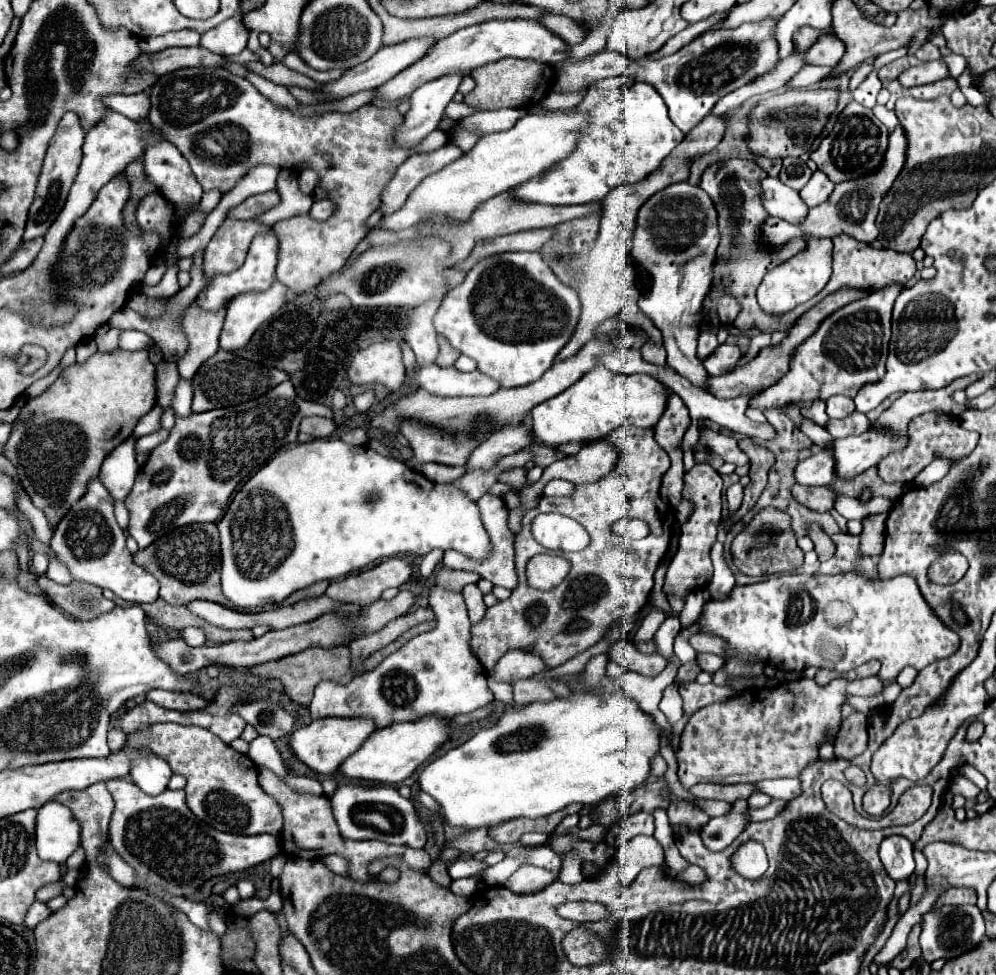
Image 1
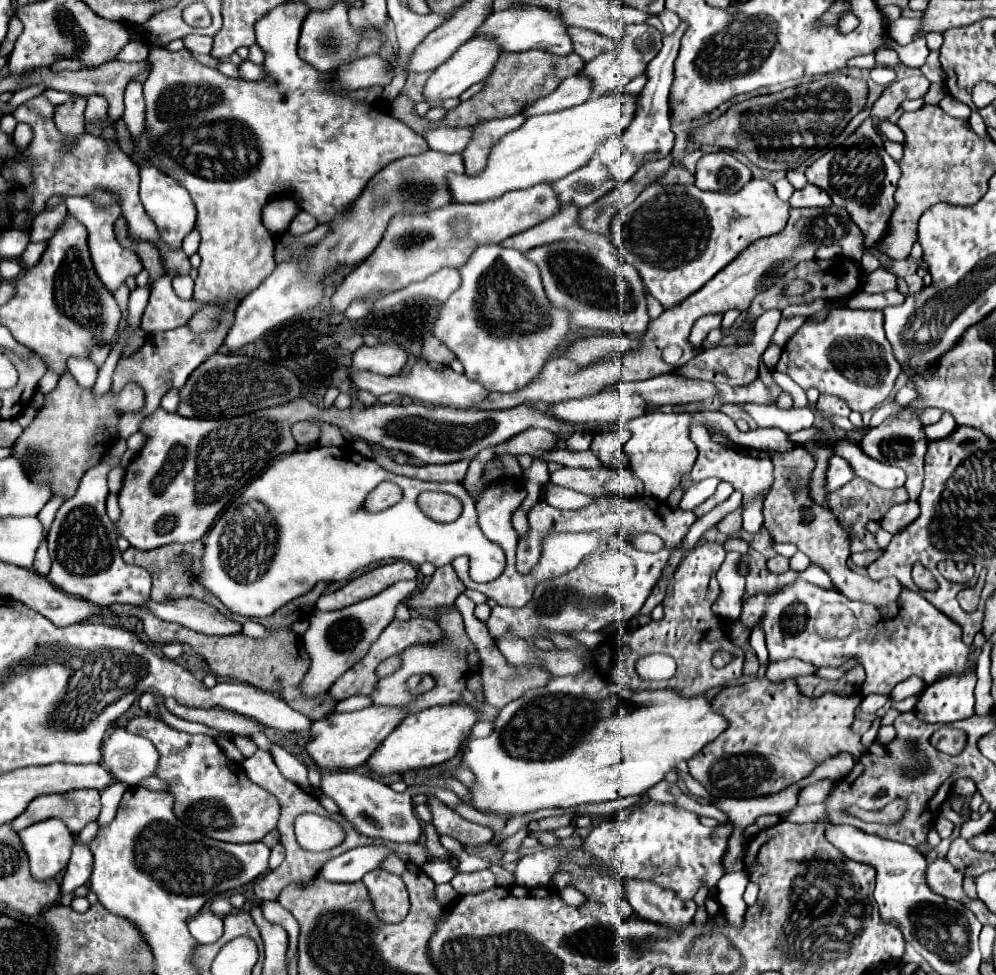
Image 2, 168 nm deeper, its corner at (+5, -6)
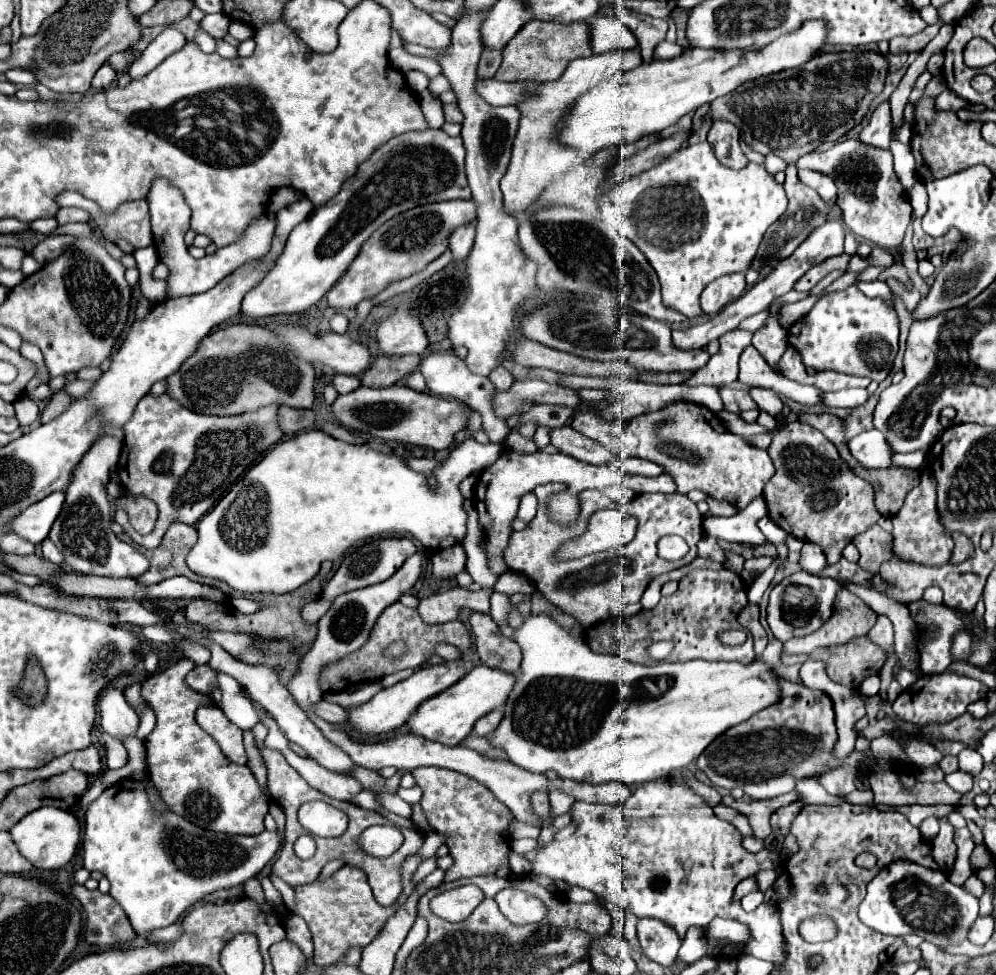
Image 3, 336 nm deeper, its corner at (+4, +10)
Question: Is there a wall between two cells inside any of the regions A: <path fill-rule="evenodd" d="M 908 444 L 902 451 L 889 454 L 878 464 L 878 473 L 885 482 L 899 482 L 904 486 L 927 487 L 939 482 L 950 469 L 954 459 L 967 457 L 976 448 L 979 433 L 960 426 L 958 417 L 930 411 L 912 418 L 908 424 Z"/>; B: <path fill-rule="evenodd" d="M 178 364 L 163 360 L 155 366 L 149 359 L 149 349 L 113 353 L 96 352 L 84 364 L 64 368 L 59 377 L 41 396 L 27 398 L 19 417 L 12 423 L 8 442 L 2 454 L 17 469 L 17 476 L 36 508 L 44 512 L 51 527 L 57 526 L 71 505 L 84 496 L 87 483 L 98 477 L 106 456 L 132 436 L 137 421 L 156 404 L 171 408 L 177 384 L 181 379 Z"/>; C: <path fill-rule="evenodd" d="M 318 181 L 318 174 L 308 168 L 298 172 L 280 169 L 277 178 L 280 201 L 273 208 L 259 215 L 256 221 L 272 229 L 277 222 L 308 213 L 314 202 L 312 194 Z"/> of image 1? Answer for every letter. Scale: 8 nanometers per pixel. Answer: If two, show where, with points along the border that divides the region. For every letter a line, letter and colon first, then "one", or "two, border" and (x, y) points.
A: two, border (953, 459), (937, 456), (914, 478), (913, 483)
B: two, border (155, 366), (154, 385), (156, 403)
C: two, border (297, 172), (296, 181), (298, 187), (311, 195)

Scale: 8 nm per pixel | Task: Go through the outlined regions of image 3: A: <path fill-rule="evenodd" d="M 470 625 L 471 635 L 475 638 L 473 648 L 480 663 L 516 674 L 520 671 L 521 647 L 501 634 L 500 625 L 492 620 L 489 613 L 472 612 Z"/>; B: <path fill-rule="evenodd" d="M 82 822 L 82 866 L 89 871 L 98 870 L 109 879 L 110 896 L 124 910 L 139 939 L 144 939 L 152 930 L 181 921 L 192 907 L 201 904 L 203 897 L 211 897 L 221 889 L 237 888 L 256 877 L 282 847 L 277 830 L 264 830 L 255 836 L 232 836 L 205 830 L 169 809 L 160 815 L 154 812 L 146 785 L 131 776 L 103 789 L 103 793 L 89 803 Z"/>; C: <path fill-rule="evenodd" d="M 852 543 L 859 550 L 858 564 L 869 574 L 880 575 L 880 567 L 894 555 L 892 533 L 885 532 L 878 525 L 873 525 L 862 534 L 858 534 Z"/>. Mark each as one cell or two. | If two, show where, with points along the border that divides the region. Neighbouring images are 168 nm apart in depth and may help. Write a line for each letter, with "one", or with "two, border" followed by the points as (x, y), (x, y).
A: one
B: one
C: one

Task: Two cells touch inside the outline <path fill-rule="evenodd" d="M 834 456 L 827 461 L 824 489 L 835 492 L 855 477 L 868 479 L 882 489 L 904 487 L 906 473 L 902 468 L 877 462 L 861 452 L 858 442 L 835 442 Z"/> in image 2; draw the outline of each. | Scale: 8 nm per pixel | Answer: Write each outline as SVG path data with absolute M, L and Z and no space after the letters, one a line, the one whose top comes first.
M839 440L835 442L832 450L836 456L846 460L855 477L868 479L882 489L894 489L905 485L907 476L902 468L871 459L861 452L858 442Z
M836 455L828 459L825 474L824 489L828 493L835 492L843 484L851 482L855 478L854 471L852 471L846 460Z

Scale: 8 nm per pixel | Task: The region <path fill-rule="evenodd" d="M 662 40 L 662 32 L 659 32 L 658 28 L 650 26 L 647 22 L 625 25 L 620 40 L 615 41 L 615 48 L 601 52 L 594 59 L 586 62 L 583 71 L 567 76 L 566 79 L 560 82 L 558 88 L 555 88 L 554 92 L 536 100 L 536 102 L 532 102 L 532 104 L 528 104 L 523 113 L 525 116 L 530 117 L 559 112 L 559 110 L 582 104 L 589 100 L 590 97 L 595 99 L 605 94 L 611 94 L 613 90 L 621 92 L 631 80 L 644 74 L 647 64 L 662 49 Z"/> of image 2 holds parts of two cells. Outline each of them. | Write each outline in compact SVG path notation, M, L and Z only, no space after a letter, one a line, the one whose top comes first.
M647 22L625 25L620 40L615 41L615 48L601 52L594 59L585 63L583 73L590 78L591 84L593 84L591 97L595 99L605 94L611 94L613 90L621 92L631 80L644 74L647 64L662 49L662 40L662 32Z
M583 71L578 74L571 74L560 82L554 92L536 100L536 102L532 102L532 104L528 104L523 113L530 117L559 112L559 110L565 110L586 102L591 97L592 92L593 84Z

